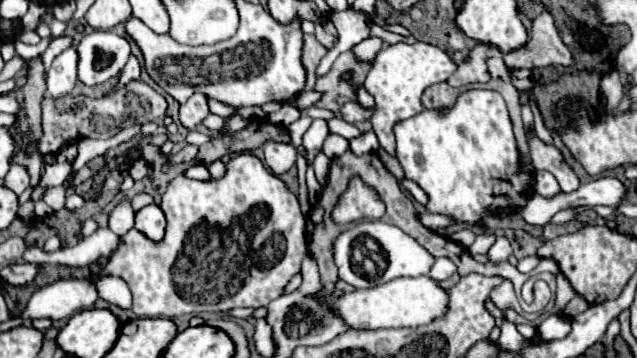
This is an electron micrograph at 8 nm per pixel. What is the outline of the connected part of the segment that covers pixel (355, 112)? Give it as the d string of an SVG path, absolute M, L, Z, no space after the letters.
M347 101L343 103L343 117L345 121L349 123L357 123L357 121L365 121L365 119L371 119L371 115L375 113L375 107L373 109L367 109L363 107L359 101Z

